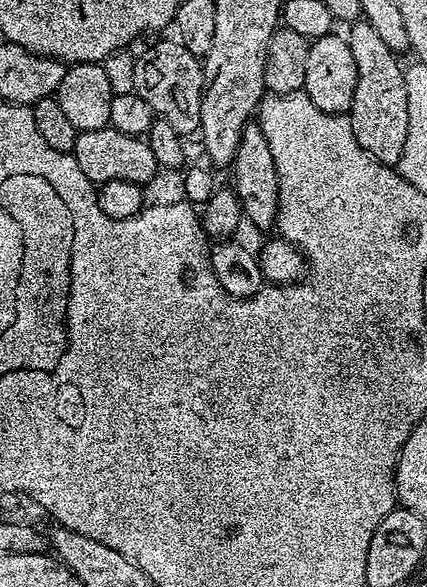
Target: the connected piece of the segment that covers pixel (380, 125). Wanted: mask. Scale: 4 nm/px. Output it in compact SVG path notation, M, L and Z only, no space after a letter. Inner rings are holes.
M358 19L348 26L347 40L351 47L351 55L355 55L355 95L348 111L351 131L355 131L355 139L363 151L367 151L376 161L384 165L396 166L398 159L403 155L403 143L407 141L407 83L405 69L400 65L398 54L383 43L383 38L376 33L375 27L364 19Z

